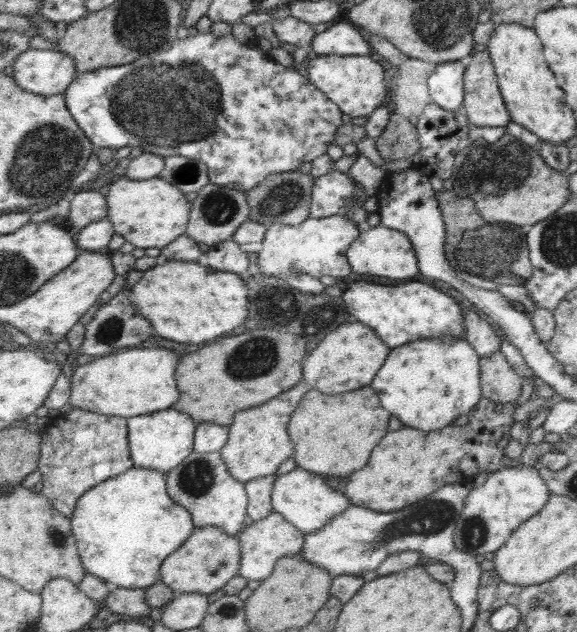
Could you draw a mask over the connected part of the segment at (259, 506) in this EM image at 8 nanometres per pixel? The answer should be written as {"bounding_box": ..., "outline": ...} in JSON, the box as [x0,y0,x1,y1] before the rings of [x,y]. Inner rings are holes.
{"bounding_box":[248,475,278,521],"outline":[[[272,475],[248,483],[249,498],[251,498],[249,512],[255,521],[263,520],[275,512],[273,493],[278,478],[277,475]]]}

